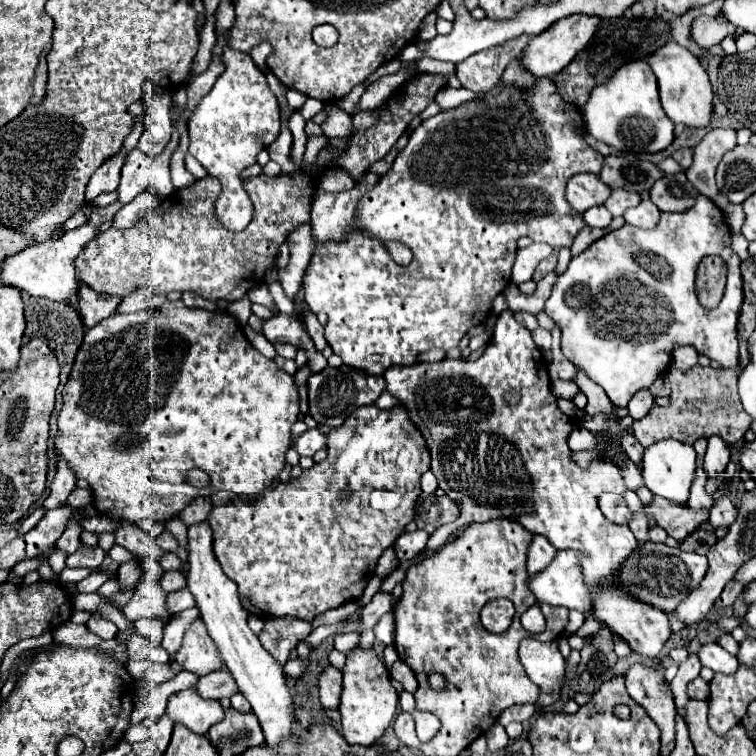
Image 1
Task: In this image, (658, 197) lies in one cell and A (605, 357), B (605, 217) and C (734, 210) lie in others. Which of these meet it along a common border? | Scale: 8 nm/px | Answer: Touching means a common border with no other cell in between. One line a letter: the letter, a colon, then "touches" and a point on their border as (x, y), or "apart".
A: touches (682, 211)
B: apart
C: apart

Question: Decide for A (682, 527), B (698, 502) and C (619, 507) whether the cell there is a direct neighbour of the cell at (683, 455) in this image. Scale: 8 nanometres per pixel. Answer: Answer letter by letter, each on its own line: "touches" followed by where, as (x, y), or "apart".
A: touches (669, 500)
B: touches (692, 482)
C: apart

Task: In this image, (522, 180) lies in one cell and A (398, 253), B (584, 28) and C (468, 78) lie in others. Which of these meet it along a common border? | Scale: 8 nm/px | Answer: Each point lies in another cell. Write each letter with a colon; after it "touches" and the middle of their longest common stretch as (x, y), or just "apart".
A: touches (392, 257)
B: touches (544, 76)
C: touches (490, 89)

